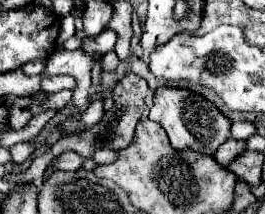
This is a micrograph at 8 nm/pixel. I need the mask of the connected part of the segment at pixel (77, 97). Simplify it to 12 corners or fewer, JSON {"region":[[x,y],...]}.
{"region":[[55,51],[47,75],[77,77],[73,105],[87,109],[93,59],[83,51]]}

